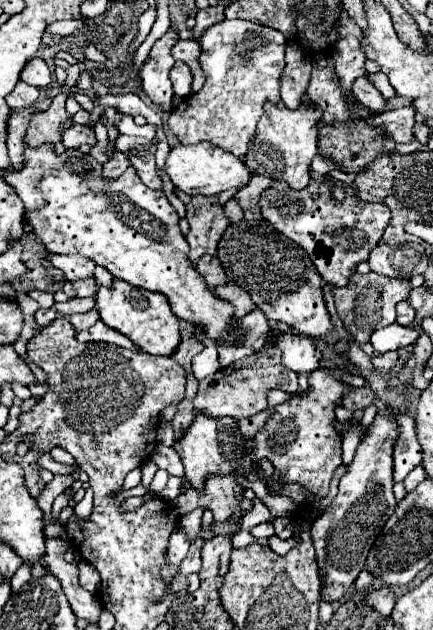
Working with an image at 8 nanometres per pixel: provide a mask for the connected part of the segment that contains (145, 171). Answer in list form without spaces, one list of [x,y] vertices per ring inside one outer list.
[[[121,135],[115,139],[117,151],[125,153],[129,159],[129,165],[137,171],[141,181],[151,189],[161,189],[161,179],[155,169],[155,151],[157,145],[151,139],[143,137],[129,137]]]

